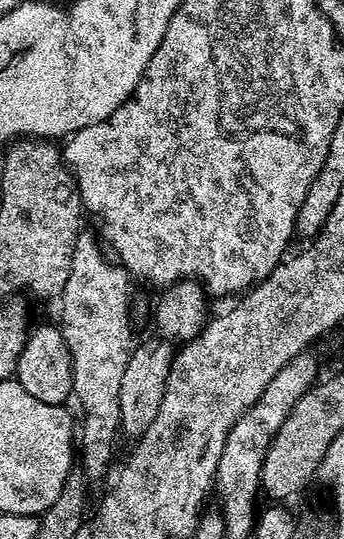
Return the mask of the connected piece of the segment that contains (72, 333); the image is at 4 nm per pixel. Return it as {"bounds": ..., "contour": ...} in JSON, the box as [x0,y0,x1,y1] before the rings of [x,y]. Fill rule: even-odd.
{"bounds":[60,233,136,485],"contour":[[[89,233],[79,235],[76,249],[72,253],[72,273],[68,273],[68,285],[64,285],[60,296],[60,330],[70,350],[74,378],[73,398],[78,399],[83,411],[82,419],[80,415],[80,469],[85,473],[86,482],[90,485],[100,482],[110,471],[110,462],[114,459],[114,442],[120,439],[120,380],[124,378],[130,352],[136,347],[134,331],[130,328],[131,276],[124,267],[113,262],[110,264],[106,260],[107,252],[103,244],[95,239]]]}

